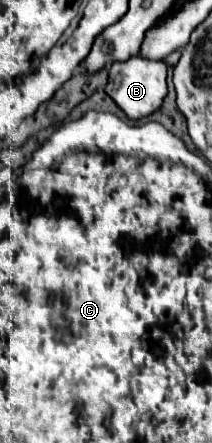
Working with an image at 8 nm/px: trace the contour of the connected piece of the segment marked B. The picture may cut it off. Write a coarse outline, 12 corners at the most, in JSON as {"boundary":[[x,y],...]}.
{"boundary":[[113,62],[105,92],[127,114],[153,114],[167,96],[165,62]]}

